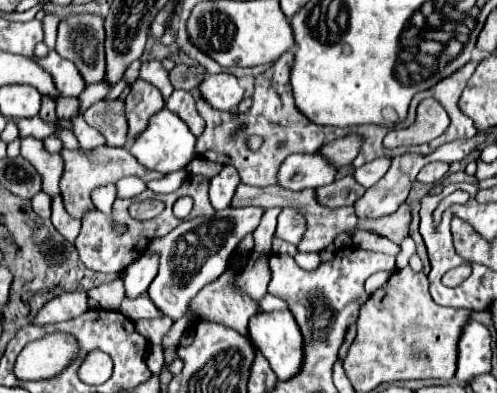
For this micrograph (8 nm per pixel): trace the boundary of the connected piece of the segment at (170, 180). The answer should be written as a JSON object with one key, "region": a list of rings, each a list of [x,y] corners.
{"region":[[[184,169],[182,171],[172,171],[172,173],[164,175],[162,179],[148,181],[146,187],[152,189],[152,191],[156,191],[156,193],[170,193],[170,191],[176,191],[182,185],[184,179],[186,179],[186,171]]]}

